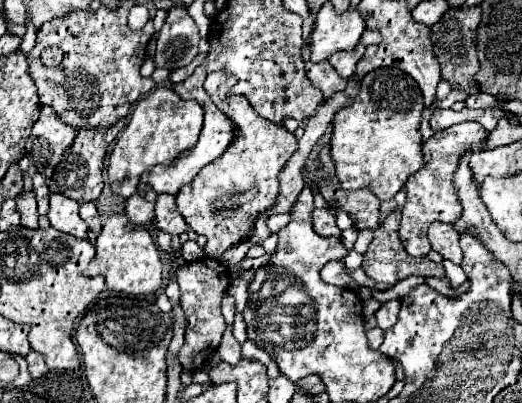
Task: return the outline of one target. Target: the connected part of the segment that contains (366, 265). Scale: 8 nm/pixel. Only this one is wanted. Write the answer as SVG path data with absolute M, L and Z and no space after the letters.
M394 210L386 216L386 220L382 222L382 226L378 230L374 230L374 240L368 248L368 252L364 254L364 262L362 262L362 270L366 272L368 278L374 280L374 290L388 290L392 288L396 282L408 278L408 276L434 276L434 278L444 278L444 266L432 262L428 256L420 256L420 258L410 258L410 254L406 254L402 242L400 242L400 234L398 234L398 226L400 226L400 210Z

